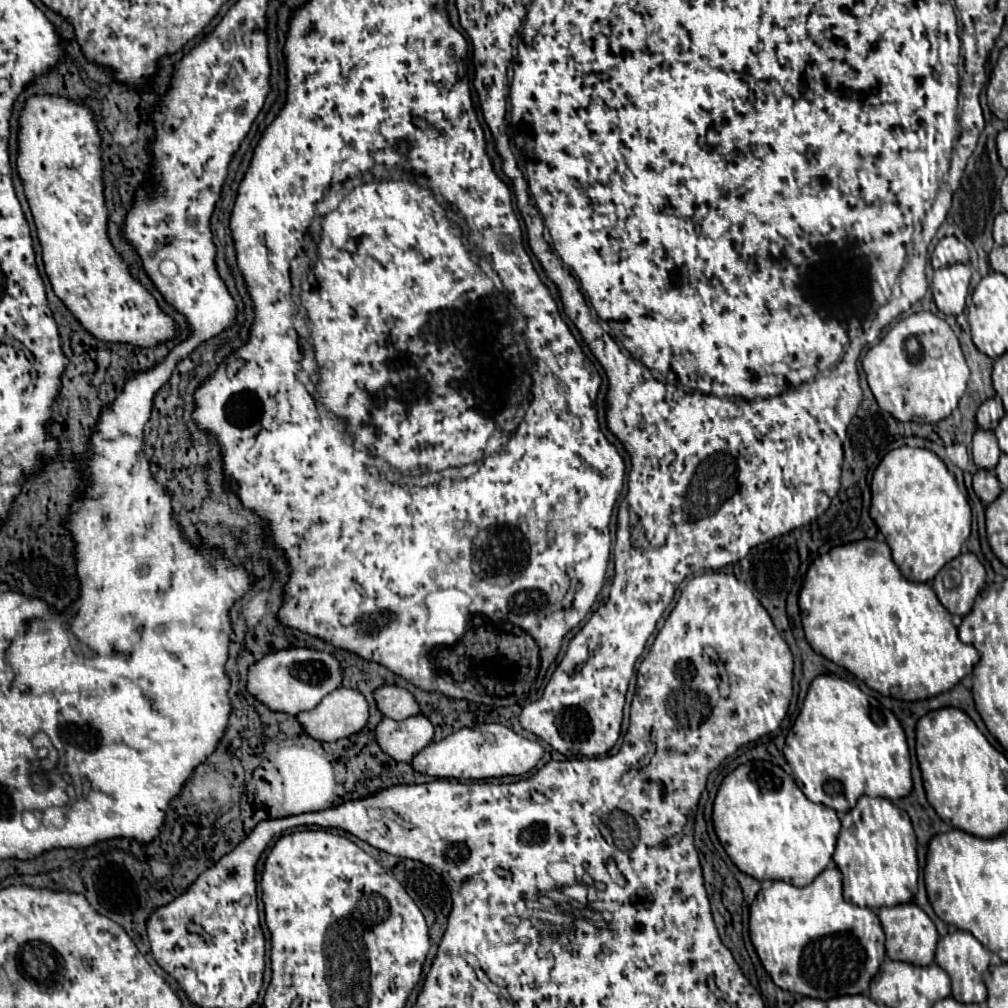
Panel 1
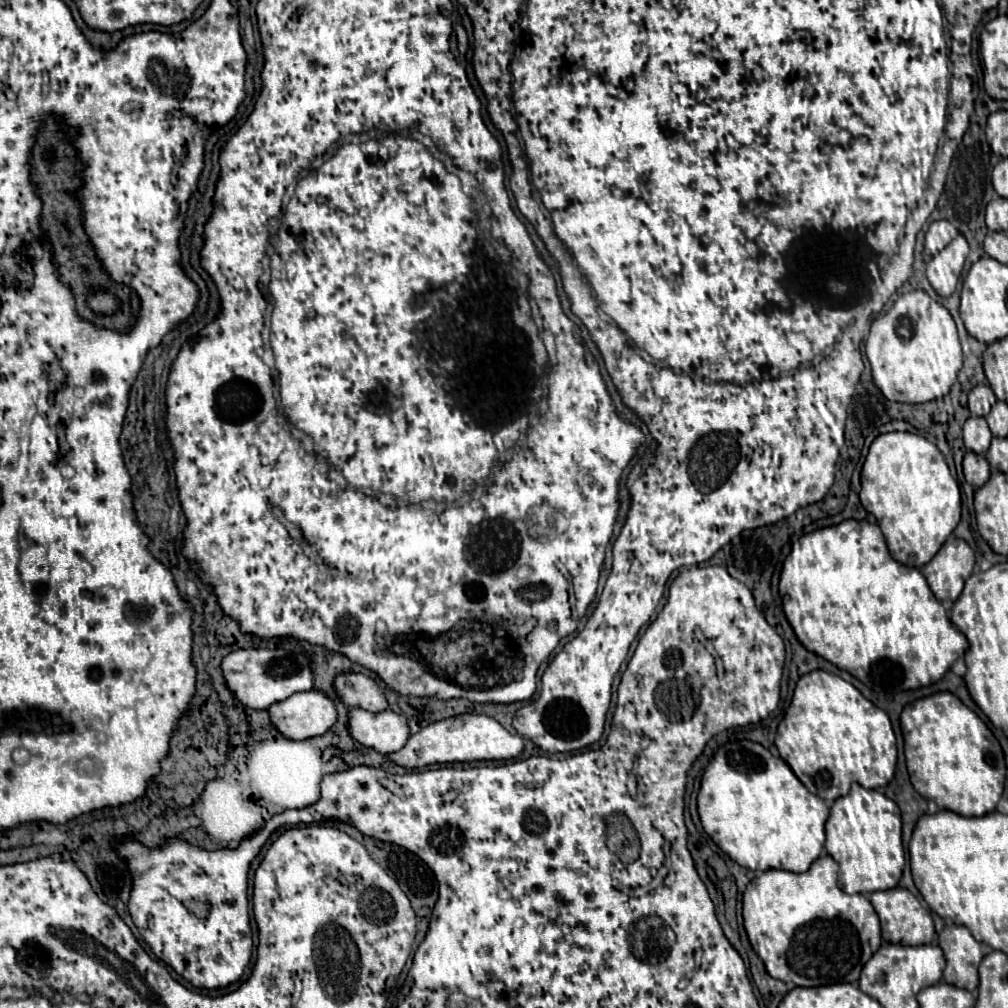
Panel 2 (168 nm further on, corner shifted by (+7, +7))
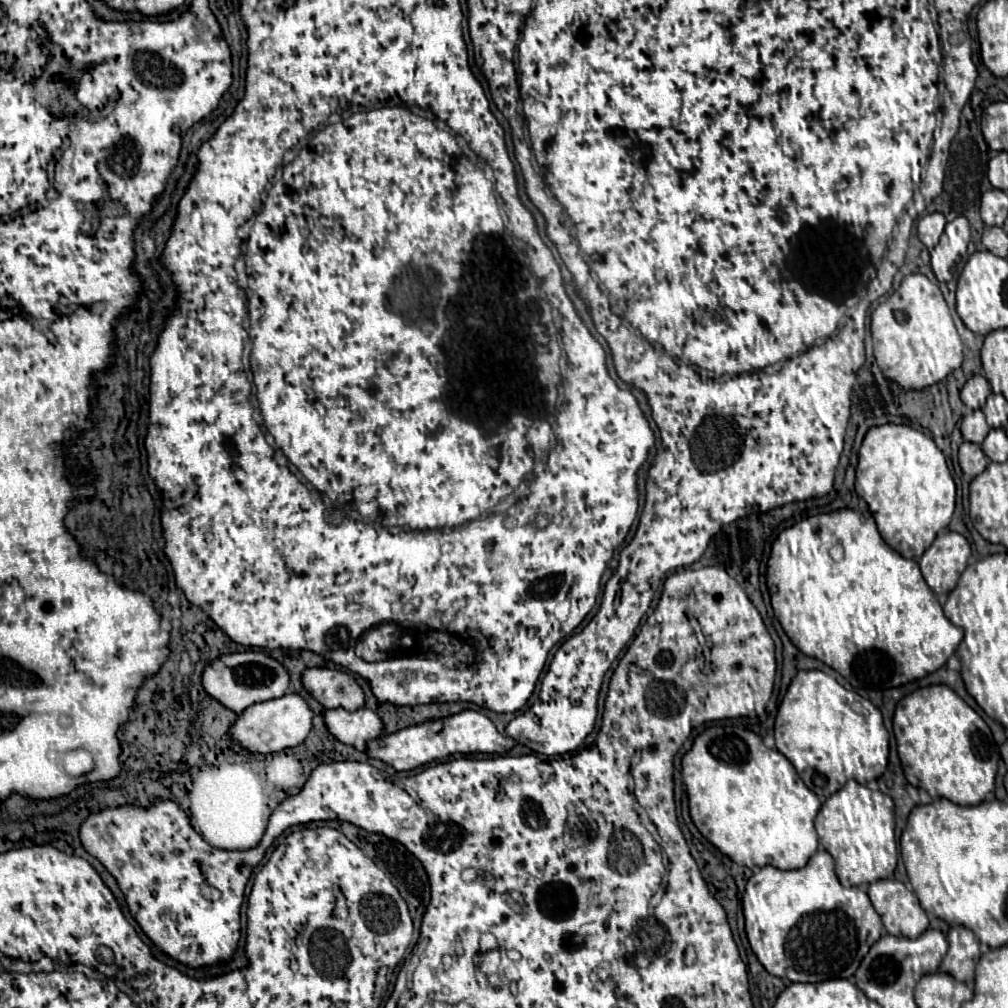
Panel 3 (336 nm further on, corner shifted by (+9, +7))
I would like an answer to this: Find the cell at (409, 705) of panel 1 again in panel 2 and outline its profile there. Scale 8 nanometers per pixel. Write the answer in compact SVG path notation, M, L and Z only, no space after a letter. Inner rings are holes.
M344 673L338 675L334 681L336 693L344 699L350 707L360 707L372 713L380 713L388 709L386 695L378 687L378 683L362 673Z

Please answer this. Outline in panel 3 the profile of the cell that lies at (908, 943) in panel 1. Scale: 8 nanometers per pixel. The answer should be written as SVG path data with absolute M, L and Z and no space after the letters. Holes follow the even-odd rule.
M880 879L870 883L868 897L878 911L890 935L922 935L928 927L926 911L920 907L916 895L898 879Z

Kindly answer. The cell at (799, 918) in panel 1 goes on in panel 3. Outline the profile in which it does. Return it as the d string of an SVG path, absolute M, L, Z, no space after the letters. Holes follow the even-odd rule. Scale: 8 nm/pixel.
M828 851L814 853L806 867L794 871L780 871L772 865L762 867L746 883L742 909L744 917L748 915L746 935L758 961L770 975L798 983L820 983L828 979L852 977L866 951L880 939L882 933L882 919L874 911L866 891L860 887L840 885L834 873L834 859Z

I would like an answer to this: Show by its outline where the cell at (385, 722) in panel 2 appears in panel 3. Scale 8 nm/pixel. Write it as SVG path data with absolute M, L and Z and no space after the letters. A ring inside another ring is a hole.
M342 707L326 709L324 723L340 743L352 745L358 751L364 751L366 741L376 739L384 733L378 715L366 707L360 707L356 711L346 711Z

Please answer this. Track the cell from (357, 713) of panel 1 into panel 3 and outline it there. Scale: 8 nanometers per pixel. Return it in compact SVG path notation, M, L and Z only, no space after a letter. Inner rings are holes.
M286 693L284 697L254 703L248 709L244 709L228 727L228 737L250 753L276 753L300 745L312 729L312 717L314 713L308 709L306 701L300 695Z

